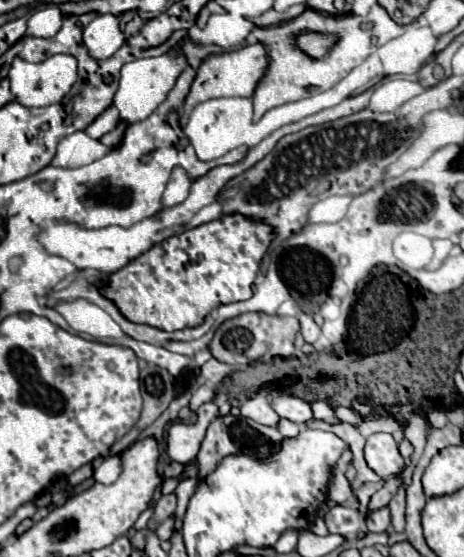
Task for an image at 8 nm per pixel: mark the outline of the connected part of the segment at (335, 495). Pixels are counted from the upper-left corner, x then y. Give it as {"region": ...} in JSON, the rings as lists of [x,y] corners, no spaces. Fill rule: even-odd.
{"region":[[[347,447],[332,470],[332,481],[328,488],[328,499],[344,504],[353,494],[345,473],[352,464],[352,454]]]}

